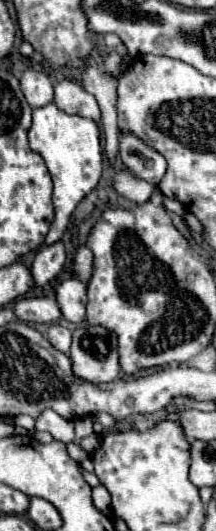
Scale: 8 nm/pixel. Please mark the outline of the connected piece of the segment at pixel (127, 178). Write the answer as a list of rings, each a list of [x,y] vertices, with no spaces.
[[[127,169],[115,173],[115,185],[117,193],[121,193],[123,197],[135,201],[135,203],[145,203],[151,199],[151,193],[153,193],[153,185],[147,183],[147,181],[141,181],[141,179],[135,179]]]

